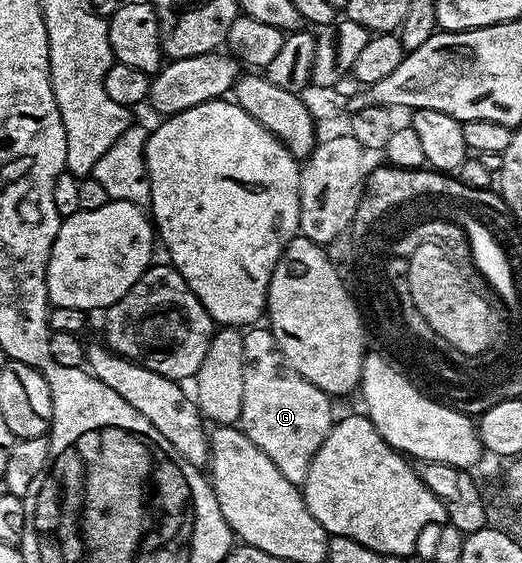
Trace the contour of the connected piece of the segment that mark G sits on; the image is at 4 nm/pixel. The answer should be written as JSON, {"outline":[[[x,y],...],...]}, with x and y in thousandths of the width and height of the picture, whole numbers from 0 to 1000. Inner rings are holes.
{"outline":[[[481,583],[466,595],[469,611],[469,705],[454,757],[523,824],[546,853],[577,860],[592,845],[607,796],[623,789],[638,755],[636,709],[584,668],[577,668],[534,623],[531,604],[517,584]]]}

